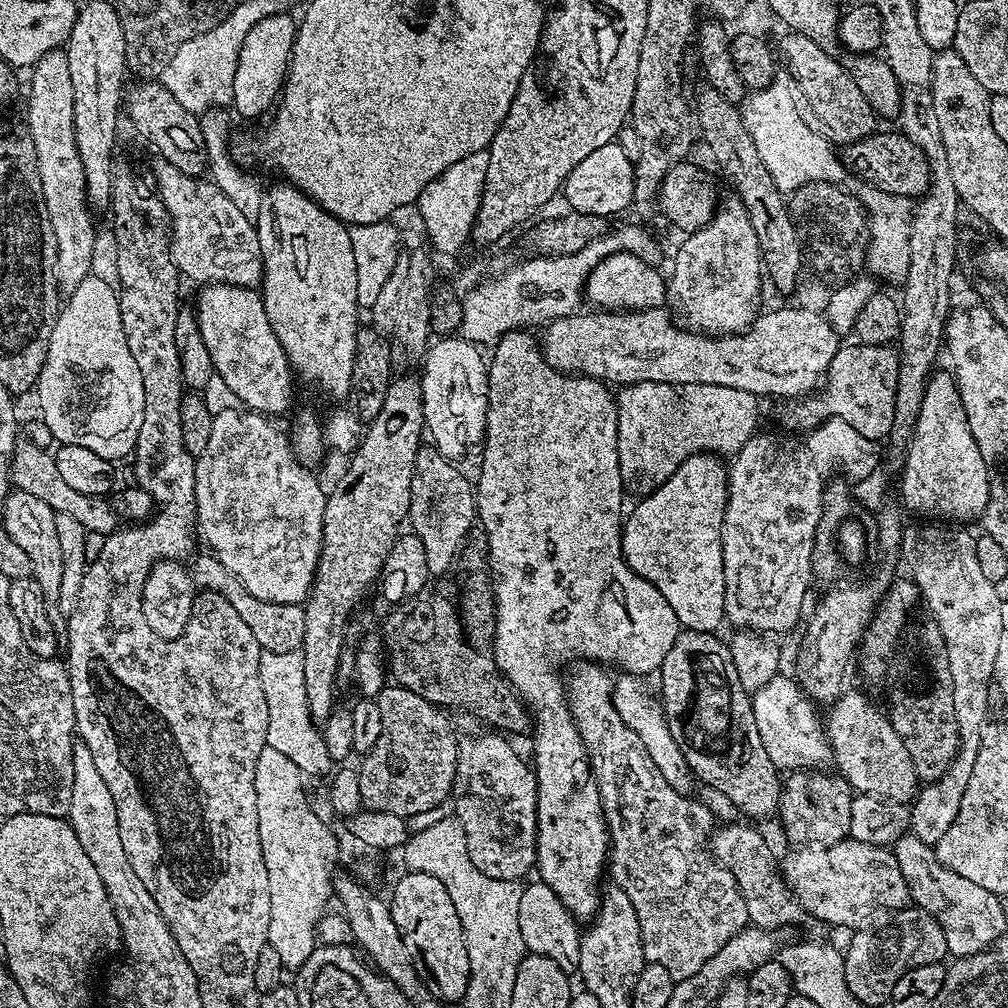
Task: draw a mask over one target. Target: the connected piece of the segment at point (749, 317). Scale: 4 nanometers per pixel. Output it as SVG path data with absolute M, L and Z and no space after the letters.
M735 196L723 199L711 222L684 240L665 283L667 307L707 335L743 332L758 315L764 271L758 238L741 200Z

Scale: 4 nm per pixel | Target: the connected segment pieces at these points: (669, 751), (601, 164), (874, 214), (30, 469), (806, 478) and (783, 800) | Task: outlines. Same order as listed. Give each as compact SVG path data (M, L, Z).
M620 674L620 677L617 675L612 685L612 705L618 710L622 722L630 726L634 734L638 734L642 746L650 754L650 758L658 766L662 776L670 782L670 786L674 786L674 790L679 792L691 793L692 784L694 785L693 774L688 769L688 763L678 742L674 742L674 734L670 734L670 726L664 716L661 701L653 693L652 697L647 690L649 691L641 677L631 674Z
M617 141L607 143L601 149L594 150L585 161L578 162L577 166L574 166L574 170L564 180L562 189L562 200L564 196L571 211L611 218L615 212L620 212L627 204L633 203L635 163L631 155L628 156L619 144Z
M857 183L854 195L868 213L868 255L866 268L877 281L903 285L910 266L910 236L913 201L906 196L890 194L872 187L871 184Z
M27 438L17 439L15 450L12 452L9 472L12 485L17 491L41 499L56 513L66 514L67 517L77 519L78 524L86 532L100 532L108 535L117 531L120 520L119 517L113 514L111 503L105 497L82 494L82 492L76 492L76 490L69 487L60 477L54 454L51 451L36 447Z
M757 431L746 442L746 446L742 446L742 450L737 452L734 459L731 461L728 468L728 501L726 502L726 514L724 515L724 525L722 526L722 570L724 571L724 577L726 578L726 594L724 595L724 614L727 623L733 624L733 629L736 630L755 630L761 634L776 634L772 632L788 632L796 623L800 620L800 615L805 615L804 599L808 596L808 587L811 586L812 580L814 581L814 573L812 571L812 555L814 554L814 546L816 545L816 531L818 530L818 522L820 521L820 515L822 514L822 494L824 493L825 481L820 480L821 469L818 467L817 461L808 457L808 452L799 444L796 440L791 440L788 436L779 436L776 432L760 432Z
M828 770L789 771L783 777L778 817L780 816L780 824L784 827L785 834L788 835L789 845L837 844L839 840L849 839L850 806L854 793L843 776L839 774L831 776L830 772Z

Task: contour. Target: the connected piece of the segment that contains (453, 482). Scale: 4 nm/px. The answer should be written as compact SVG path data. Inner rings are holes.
M422 446L414 458L414 478L410 482L410 510L407 523L412 524L411 535L422 542L426 550L426 566L433 577L449 571L460 555L468 538L468 531L477 523L474 486L464 479L435 447Z

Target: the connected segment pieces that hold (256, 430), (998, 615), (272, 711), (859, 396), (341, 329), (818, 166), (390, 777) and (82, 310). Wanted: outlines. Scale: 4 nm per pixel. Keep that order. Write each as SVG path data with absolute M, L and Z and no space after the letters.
M244 408L225 410L222 413L213 415L213 425L210 428L210 440L206 445L206 450L202 450L196 456L196 481L194 482L194 494L196 495L196 522L199 535L204 535L204 540L208 543L207 551L216 556L218 562L222 563L238 578L246 590L262 602L286 603L303 605L308 599L308 593L312 590L312 580L316 576L318 558L322 550L322 526L324 525L324 515L326 514L326 488L323 488L309 469L300 463L300 459L292 453L292 446L287 435L284 436L272 424L273 421L267 415Z
M912 522L901 534L902 564L908 567L910 579L916 585L919 595L928 603L931 619L935 620L938 630L942 630L942 638L948 647L950 662L950 678L954 686L954 718L958 718L958 734L960 745L956 751L954 762L937 778L933 784L924 784L914 798L910 808L911 835L925 844L935 845L950 830L954 818L958 818L958 806L962 806L962 798L966 795L966 786L970 786L970 773L974 770L974 761L978 759L978 750L982 742L982 730L989 723L988 691L994 688L994 658L998 658L998 642L1002 638L1002 597L1001 589L990 583L978 566L978 550L976 536L963 532L960 526L945 526L940 522Z
M261 651L260 677L262 694L266 694L267 747L286 754L286 758L290 758L290 762L294 762L294 766L298 766L298 770L305 777L324 775L327 777L333 771L334 761L328 756L326 742L308 709L303 655L299 651L288 653Z
M851 343L837 348L819 390L785 403L788 405L780 416L786 427L816 428L833 416L836 422L858 430L858 434L871 440L880 442L889 435L894 422L895 382L898 380L897 349L887 344Z
M279 183L265 190L256 216L254 212L258 246L264 257L262 295L266 318L270 318L270 330L274 330L295 379L317 388L324 396L343 401L352 385L358 327L358 275L350 246L349 225L322 210L318 202L311 200L305 192L299 192L293 184Z
M787 74L776 75L770 86L755 89L743 101L744 125L750 130L750 138L754 138L754 146L758 146L758 158L762 158L766 170L770 170L774 186L785 194L798 191L803 184L843 185L844 179L850 176L849 169L833 144L809 121L808 124L804 121L799 108L802 104L797 89Z
M399 686L383 687L374 699L381 714L381 734L358 764L363 807L407 818L447 801L452 795L458 747L447 715L426 698Z
M88 275L73 292L67 293L50 334L46 362L36 379L34 397L40 403L39 415L57 445L84 446L100 458L118 462L123 456L131 457L135 453L138 430L142 430L142 414L146 410L146 392L142 390L138 362L134 362L134 354L130 354L130 346L126 346L117 289L96 275Z

